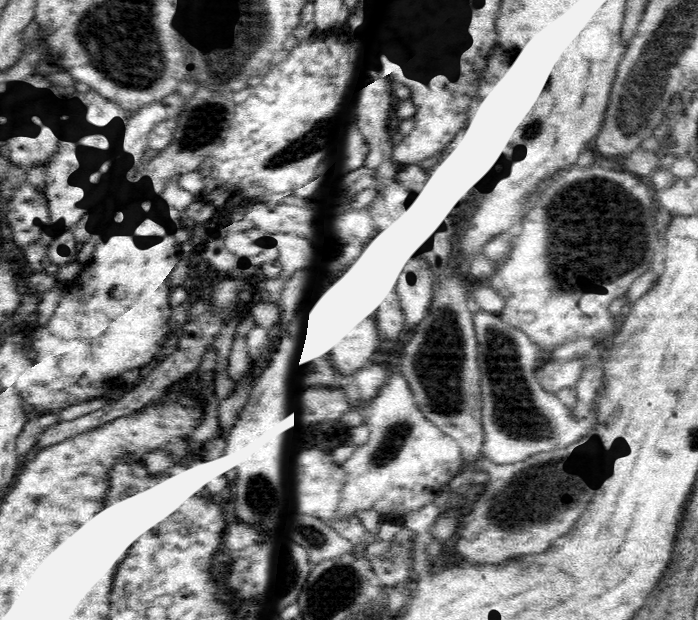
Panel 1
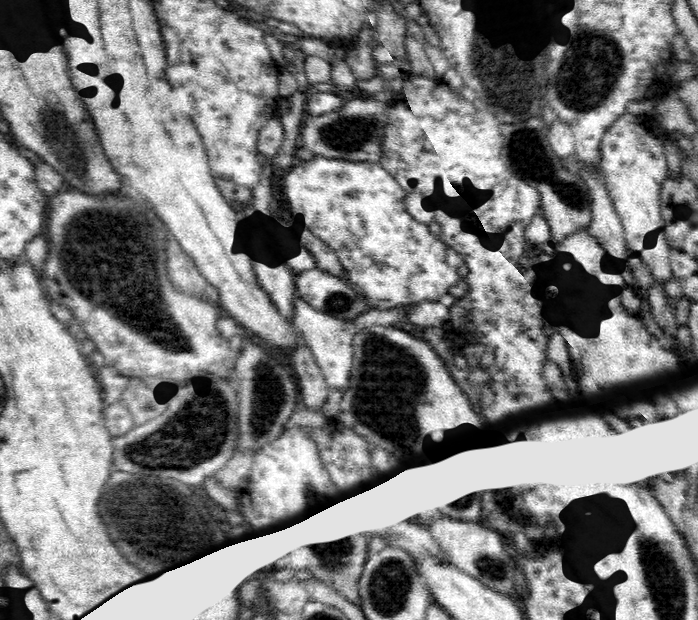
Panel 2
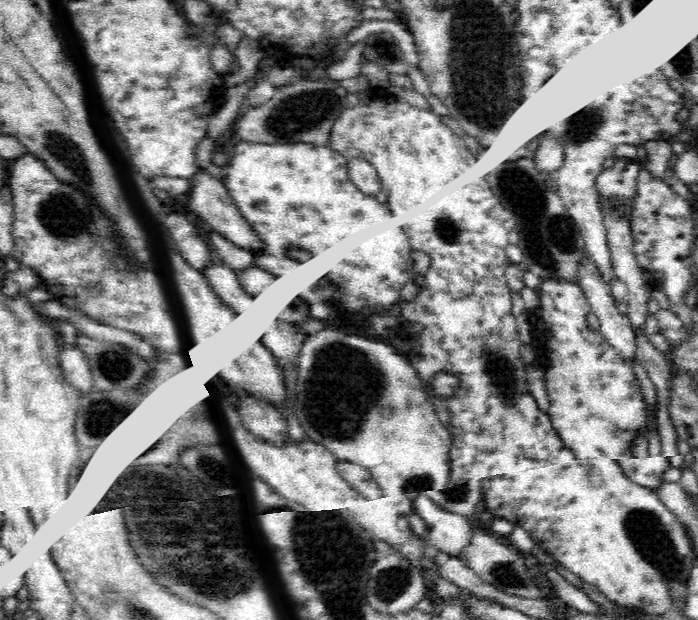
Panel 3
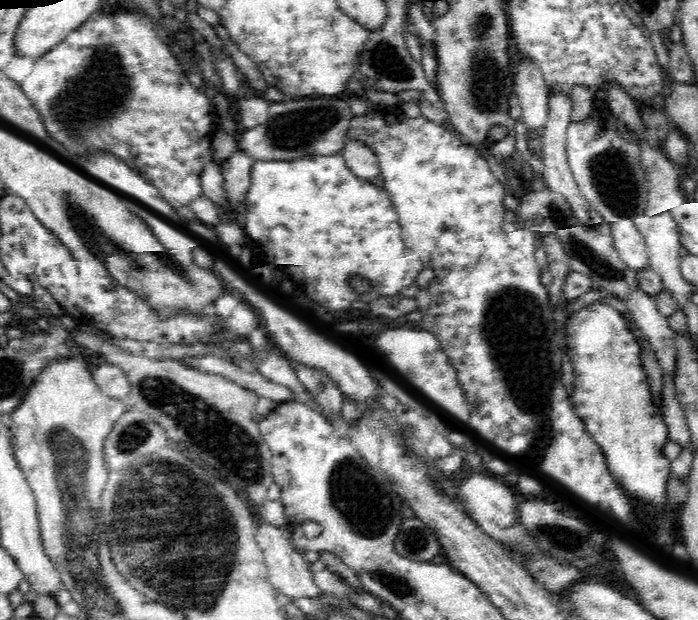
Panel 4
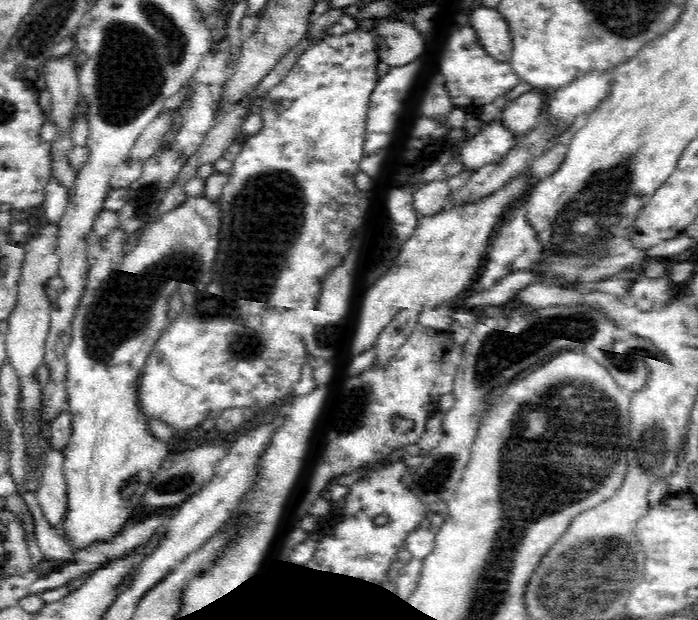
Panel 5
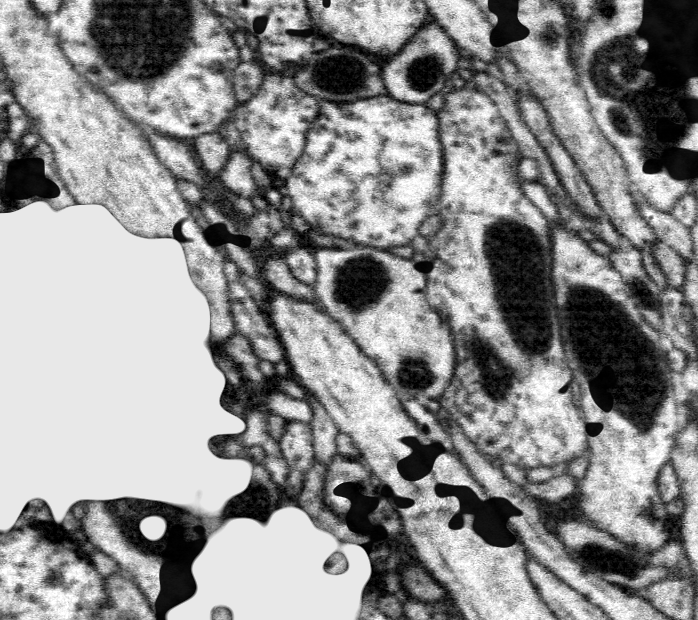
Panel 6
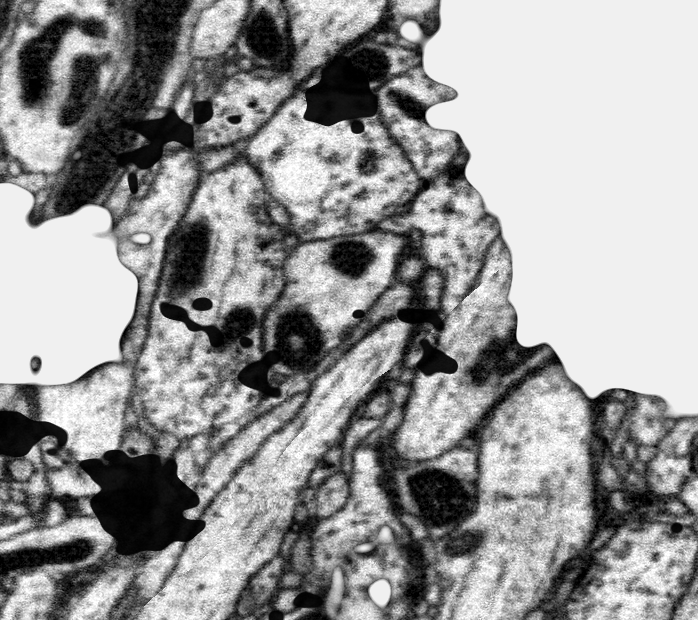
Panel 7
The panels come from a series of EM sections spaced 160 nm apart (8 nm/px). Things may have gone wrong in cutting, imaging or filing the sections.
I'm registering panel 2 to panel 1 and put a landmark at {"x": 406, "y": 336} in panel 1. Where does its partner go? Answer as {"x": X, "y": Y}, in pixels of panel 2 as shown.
{"x": 295, "y": 364}

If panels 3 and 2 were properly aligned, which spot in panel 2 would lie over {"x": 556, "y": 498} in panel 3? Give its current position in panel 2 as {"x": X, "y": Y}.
{"x": 553, "y": 492}

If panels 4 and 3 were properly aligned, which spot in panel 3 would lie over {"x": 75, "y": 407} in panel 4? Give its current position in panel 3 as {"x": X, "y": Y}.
{"x": 36, "y": 385}

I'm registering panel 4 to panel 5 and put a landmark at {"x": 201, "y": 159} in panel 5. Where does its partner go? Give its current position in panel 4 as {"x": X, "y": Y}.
{"x": 576, "y": 249}

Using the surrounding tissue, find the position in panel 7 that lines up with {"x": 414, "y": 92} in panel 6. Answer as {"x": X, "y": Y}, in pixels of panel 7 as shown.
{"x": 293, "y": 83}

